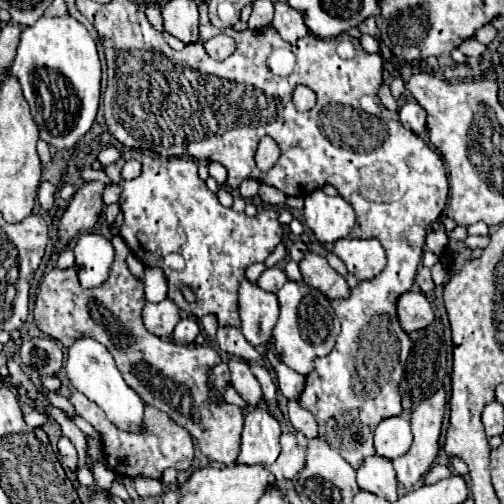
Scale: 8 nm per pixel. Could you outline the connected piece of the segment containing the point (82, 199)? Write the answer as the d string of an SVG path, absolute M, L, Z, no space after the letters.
M86 181L78 189L78 193L72 197L72 201L60 221L60 229L58 229L60 239L64 243L68 243L78 233L84 233L96 225L98 215L104 207L102 191L104 191L102 181Z

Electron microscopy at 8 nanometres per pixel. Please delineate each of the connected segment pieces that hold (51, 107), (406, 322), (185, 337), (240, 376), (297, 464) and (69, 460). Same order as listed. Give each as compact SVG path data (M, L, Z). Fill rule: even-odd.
M70 15L64 17L40 17L34 25L24 27L16 59L10 67L10 73L14 79L18 79L22 87L22 95L30 105L32 117L38 125L40 139L44 139L48 145L58 147L58 149L70 149L78 143L80 137L84 137L98 111L98 101L100 101L100 57L98 57L98 47L88 33L88 29L76 21Z
M408 291L408 293L400 295L400 299L398 299L398 321L406 333L424 329L426 325L432 323L432 319L434 319L432 307L422 293Z
M186 317L186 319L180 319L180 323L174 327L174 333L172 333L172 339L176 343L192 343L200 333L200 325L194 317Z
M230 357L228 361L230 373L232 373L232 385L238 391L238 395L248 403L248 405L256 405L262 399L262 391L260 391L260 383L256 381L256 377L252 375L248 363L244 359L238 357Z
M282 433L280 445L282 445L282 453L269 470L275 477L281 474L284 479L294 479L300 473L300 469L304 467L306 453L298 447L296 437L292 433Z
M60 437L60 441L58 441L58 451L60 451L60 455L62 455L62 463L74 471L74 469L77 468L78 455L74 445L70 443L70 439Z

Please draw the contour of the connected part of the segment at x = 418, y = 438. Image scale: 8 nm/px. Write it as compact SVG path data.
M444 391L428 397L422 401L414 411L412 411L412 447L406 455L392 459L392 465L396 469L398 481L410 489L416 481L422 479L424 473L428 473L432 461L438 455L438 437L440 437L440 427L442 427L442 417L444 417Z

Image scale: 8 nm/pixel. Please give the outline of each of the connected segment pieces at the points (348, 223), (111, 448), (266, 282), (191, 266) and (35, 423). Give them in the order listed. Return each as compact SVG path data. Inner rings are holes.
M316 189L304 199L304 221L320 243L332 245L352 233L356 215L352 205L340 195L328 197L322 189Z
M74 391L68 399L74 405L76 413L80 417L84 417L100 433L102 443L104 443L106 465L110 469L114 469L116 473L132 477L132 479L136 479L136 477L162 479L164 471L170 467L176 471L186 471L192 465L192 459L194 459L192 435L184 427L180 427L176 421L172 421L168 417L168 413L164 413L152 405L146 405L144 407L144 429L138 433L128 433L128 431L122 431L116 425L112 425L108 421L106 413L80 391Z
M272 267L272 269L266 269L260 279L258 279L258 287L264 289L264 291L270 291L270 293L276 293L280 289L280 285L284 285L284 281L288 281L286 273L278 267Z
M124 151L122 157L104 171L122 187L120 207L124 211L124 223L120 235L128 243L130 251L148 267L160 265L166 269L164 257L170 253L180 253L186 261L182 271L166 273L168 299L186 313L196 317L212 313L218 315L220 325L238 327L238 285L244 279L244 271L254 263L262 263L282 241L282 225L276 219L276 209L266 207L254 217L248 217L236 213L232 207L224 207L198 177L198 167L190 157L156 159L138 151ZM134 155L142 161L142 175L124 181L120 177L122 165ZM182 285L192 287L198 299L196 303L184 301L180 293Z
M36 410L24 415L25 422L33 427L42 427L45 422L49 420L49 417L44 413L39 413Z

